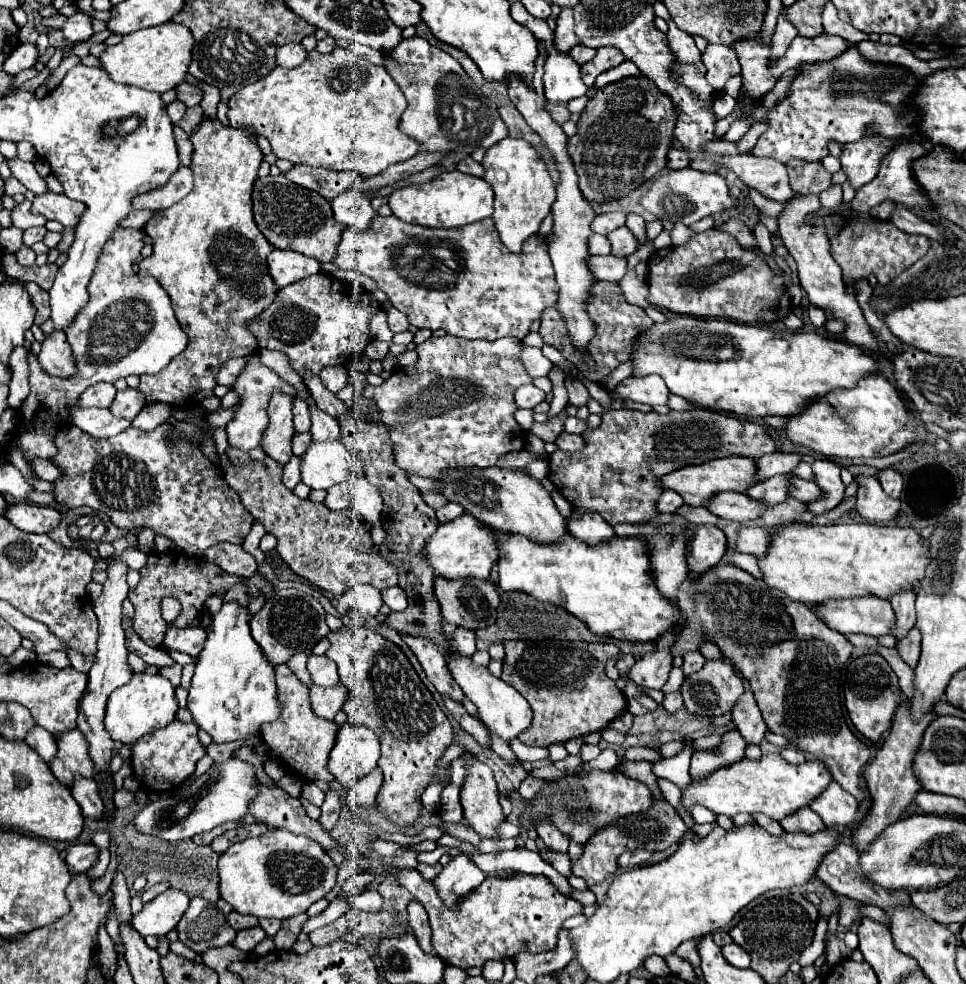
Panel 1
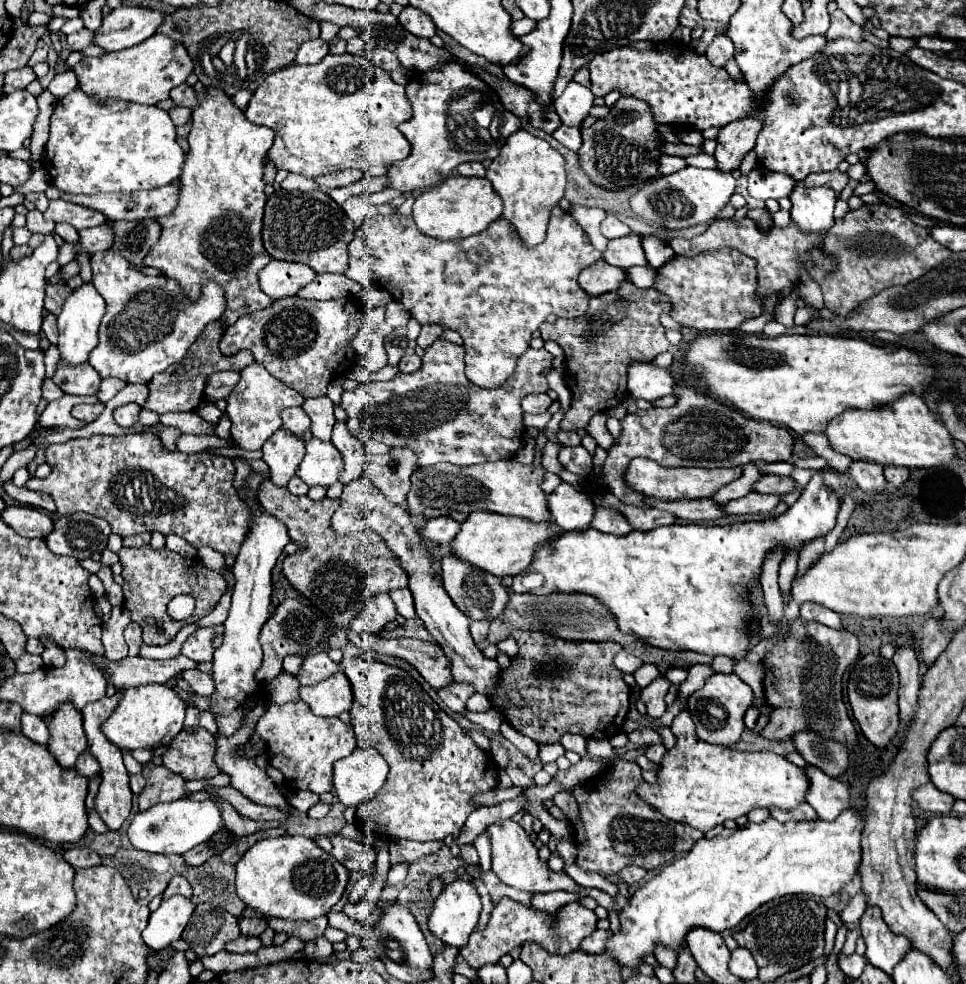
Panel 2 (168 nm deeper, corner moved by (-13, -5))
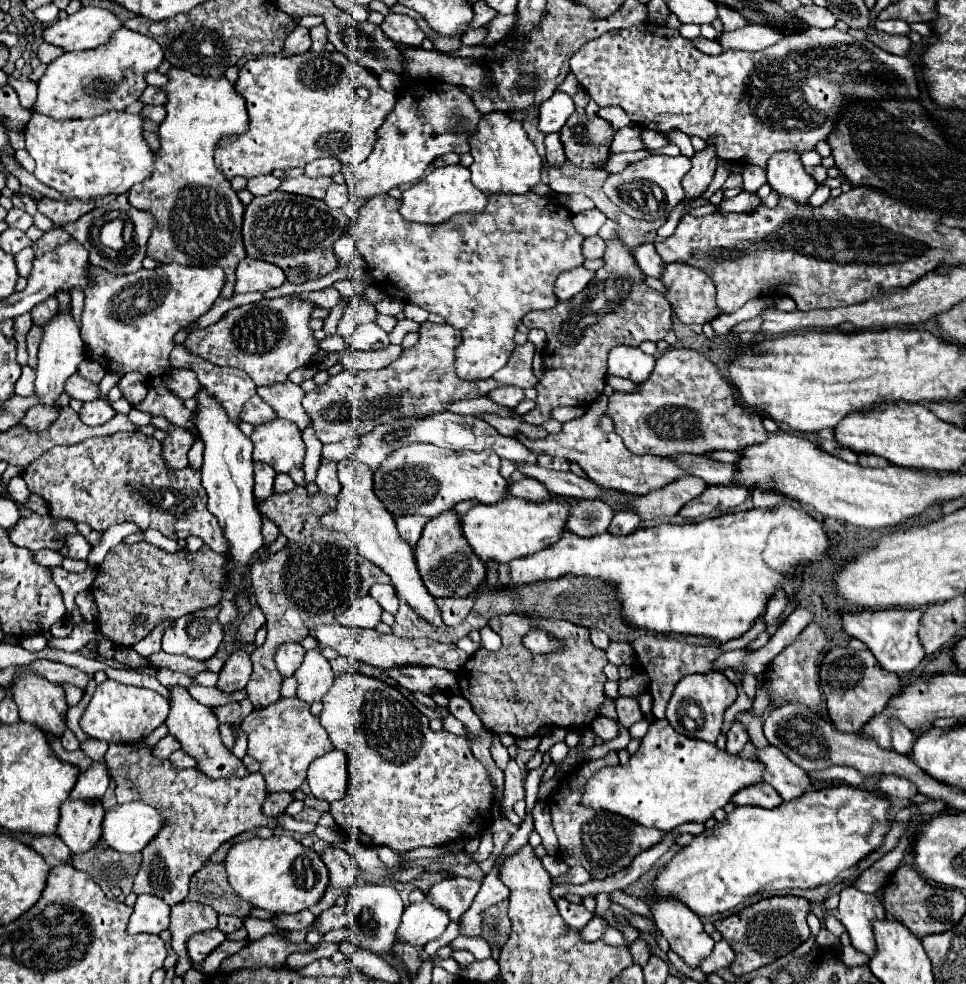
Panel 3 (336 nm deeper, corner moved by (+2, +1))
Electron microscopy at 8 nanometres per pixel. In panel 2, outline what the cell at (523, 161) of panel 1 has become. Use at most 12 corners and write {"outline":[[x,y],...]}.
{"outline":[[508,138],[486,178],[524,246],[544,242],[566,170],[546,140]]}

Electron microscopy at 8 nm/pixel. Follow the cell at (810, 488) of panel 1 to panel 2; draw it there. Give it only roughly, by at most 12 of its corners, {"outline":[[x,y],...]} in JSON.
{"outline":[[766,474],[754,486],[760,494],[790,494],[796,482],[790,476]]}

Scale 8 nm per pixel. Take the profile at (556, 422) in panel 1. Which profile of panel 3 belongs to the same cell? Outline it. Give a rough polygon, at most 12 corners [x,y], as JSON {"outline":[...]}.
{"outline":[[621,238],[573,300],[529,312],[543,328],[535,408],[589,406],[607,352],[659,342],[671,304]]}

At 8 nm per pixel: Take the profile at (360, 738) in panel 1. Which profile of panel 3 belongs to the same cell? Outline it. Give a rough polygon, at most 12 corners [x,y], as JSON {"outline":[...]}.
{"outline":[[341,750],[307,768],[311,794],[327,802],[343,798],[349,782]]}

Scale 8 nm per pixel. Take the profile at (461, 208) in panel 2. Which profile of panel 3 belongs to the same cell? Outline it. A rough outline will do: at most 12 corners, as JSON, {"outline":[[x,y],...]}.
{"outline":[[435,168],[403,192],[401,216],[441,224],[481,212],[469,168]]}

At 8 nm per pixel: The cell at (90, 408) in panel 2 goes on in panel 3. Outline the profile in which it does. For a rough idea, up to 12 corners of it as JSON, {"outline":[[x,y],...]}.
{"outline":[[31,406],[19,420],[29,432],[41,432],[57,418],[57,408]]}

